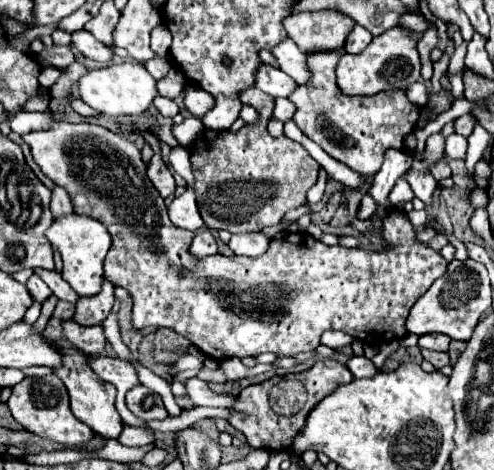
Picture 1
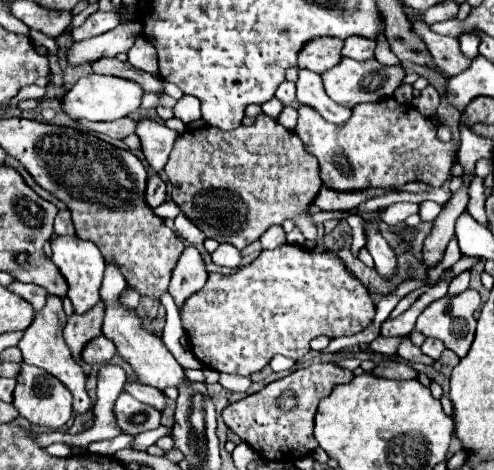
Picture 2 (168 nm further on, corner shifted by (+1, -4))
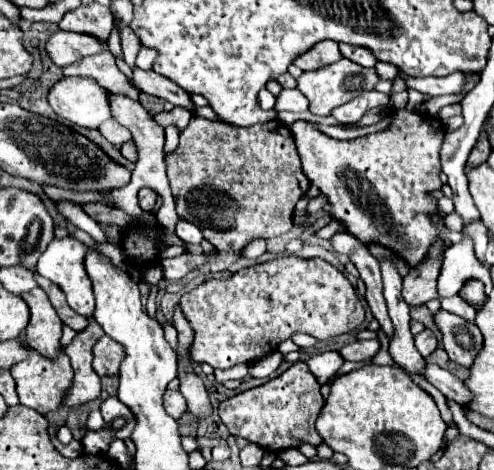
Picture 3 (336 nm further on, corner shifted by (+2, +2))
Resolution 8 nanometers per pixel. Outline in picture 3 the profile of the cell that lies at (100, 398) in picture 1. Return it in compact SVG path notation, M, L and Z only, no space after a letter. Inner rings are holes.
M34 288L22 294L24 302L30 308L30 322L26 326L26 342L40 356L56 360L62 354L62 322L48 302L48 296L42 288Z

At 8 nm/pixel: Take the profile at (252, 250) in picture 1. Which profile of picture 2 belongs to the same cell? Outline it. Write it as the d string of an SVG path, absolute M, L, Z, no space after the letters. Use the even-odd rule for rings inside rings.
M221 244L221 246L211 254L211 260L213 260L217 266L237 268L239 262L241 262L241 254L237 252L237 248L233 248L233 246L229 246L229 244Z

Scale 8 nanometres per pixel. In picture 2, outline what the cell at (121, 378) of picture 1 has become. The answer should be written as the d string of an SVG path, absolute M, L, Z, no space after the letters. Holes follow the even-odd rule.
M127 382L125 384L125 392L129 392L139 402L149 404L149 406L153 406L155 410L159 410L163 414L163 410L165 410L165 396L163 396L161 390L157 390L157 388L145 388L143 384L139 386L137 382Z

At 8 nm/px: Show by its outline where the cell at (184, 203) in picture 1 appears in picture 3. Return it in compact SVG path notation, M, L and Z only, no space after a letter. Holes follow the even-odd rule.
M178 220L178 224L176 224L176 234L178 234L178 238L180 240L184 240L184 242L188 242L188 244L200 244L202 240L204 240L204 236L200 234L200 230L198 230L198 226L194 226L192 222L188 222L188 220Z

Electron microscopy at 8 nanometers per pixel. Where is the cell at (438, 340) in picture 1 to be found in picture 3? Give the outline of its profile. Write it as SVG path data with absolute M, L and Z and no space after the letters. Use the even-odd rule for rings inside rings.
M424 330L418 336L414 336L414 344L416 344L416 350L426 358L438 348L438 338L432 330Z

